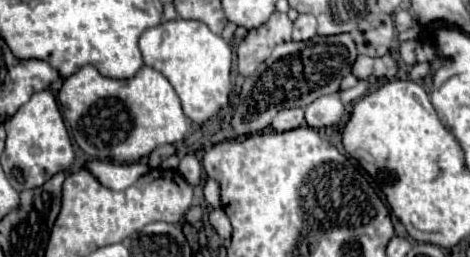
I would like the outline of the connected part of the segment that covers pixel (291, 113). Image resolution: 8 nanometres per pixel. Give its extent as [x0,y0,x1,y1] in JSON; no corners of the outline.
[272,108,304,132]

